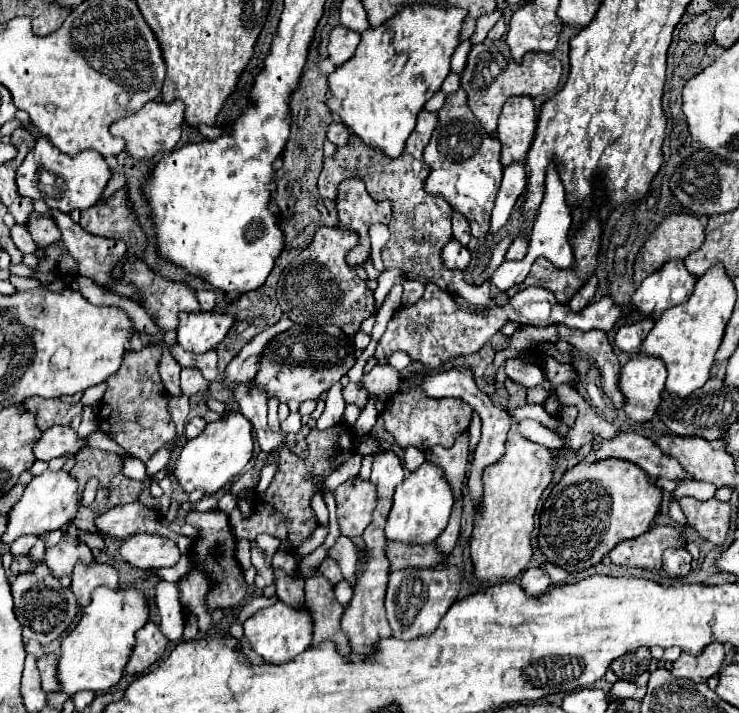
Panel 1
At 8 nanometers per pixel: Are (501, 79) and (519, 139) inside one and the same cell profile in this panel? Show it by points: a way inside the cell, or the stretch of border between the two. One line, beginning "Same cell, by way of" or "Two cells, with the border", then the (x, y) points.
Two cells, with the border (494, 135), (495, 131), (497, 130), (497, 123), (502, 111), (502, 106), (508, 101), (508, 98), (518, 95), (529, 96), (533, 99)

